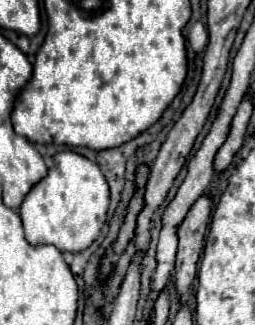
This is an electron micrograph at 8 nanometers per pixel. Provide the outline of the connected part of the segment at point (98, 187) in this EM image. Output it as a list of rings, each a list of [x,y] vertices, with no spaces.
[[[62,151],[54,157],[54,167],[48,175],[32,187],[20,205],[26,241],[34,247],[54,245],[60,251],[80,253],[98,239],[108,207],[110,189],[98,165],[74,151]]]

